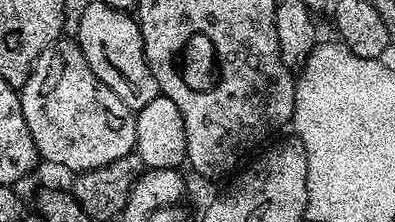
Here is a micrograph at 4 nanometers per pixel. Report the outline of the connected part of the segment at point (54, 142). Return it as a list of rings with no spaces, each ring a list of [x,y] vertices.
[[[61,37],[52,43],[34,61],[24,86],[18,94],[22,105],[22,117],[26,121],[26,129],[30,129],[30,137],[36,146],[36,154],[41,160],[53,163],[56,167],[65,167],[71,173],[93,171],[102,165],[110,165],[110,161],[118,161],[122,157],[133,154],[136,145],[136,116],[128,110],[98,77],[86,65],[86,57],[79,43],[71,38]]]

